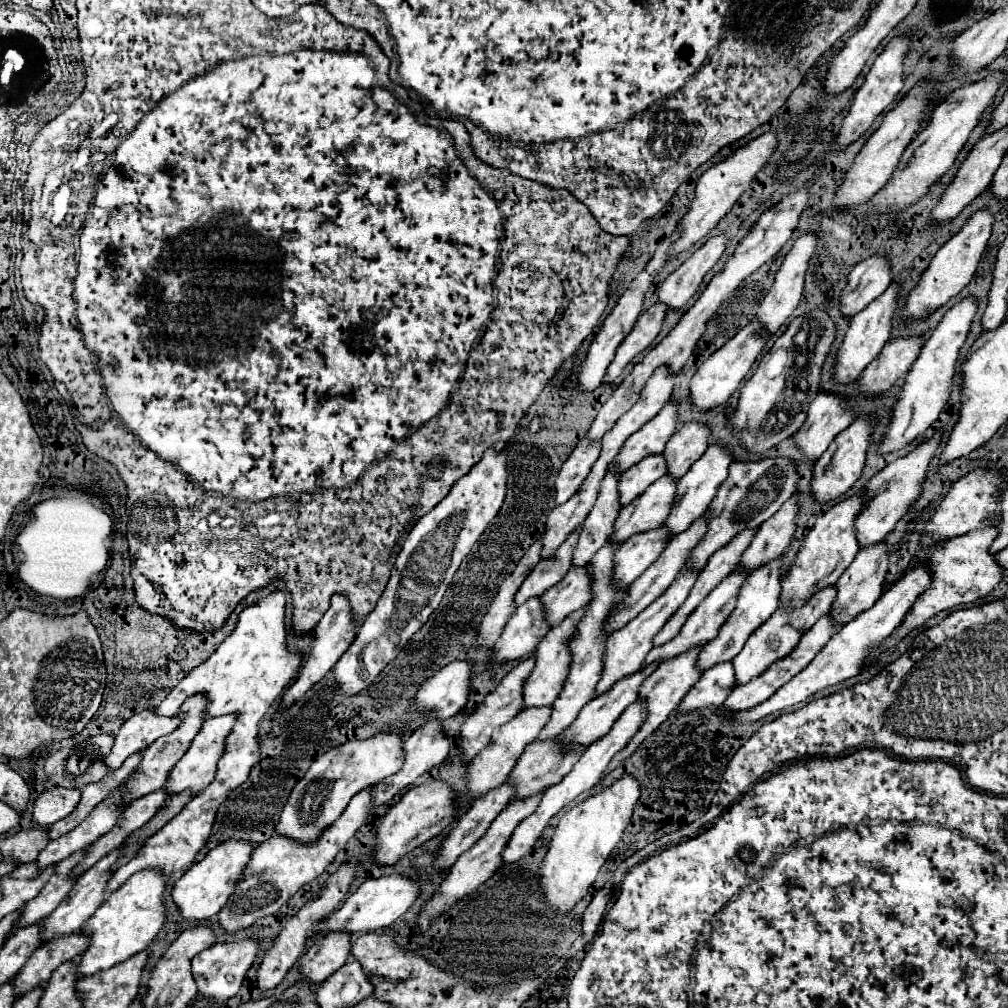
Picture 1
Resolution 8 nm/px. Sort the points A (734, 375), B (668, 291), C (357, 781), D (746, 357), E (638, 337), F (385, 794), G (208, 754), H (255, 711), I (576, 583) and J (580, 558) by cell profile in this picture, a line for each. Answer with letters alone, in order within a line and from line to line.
A D
B
C
E
F
G
H
I
J

